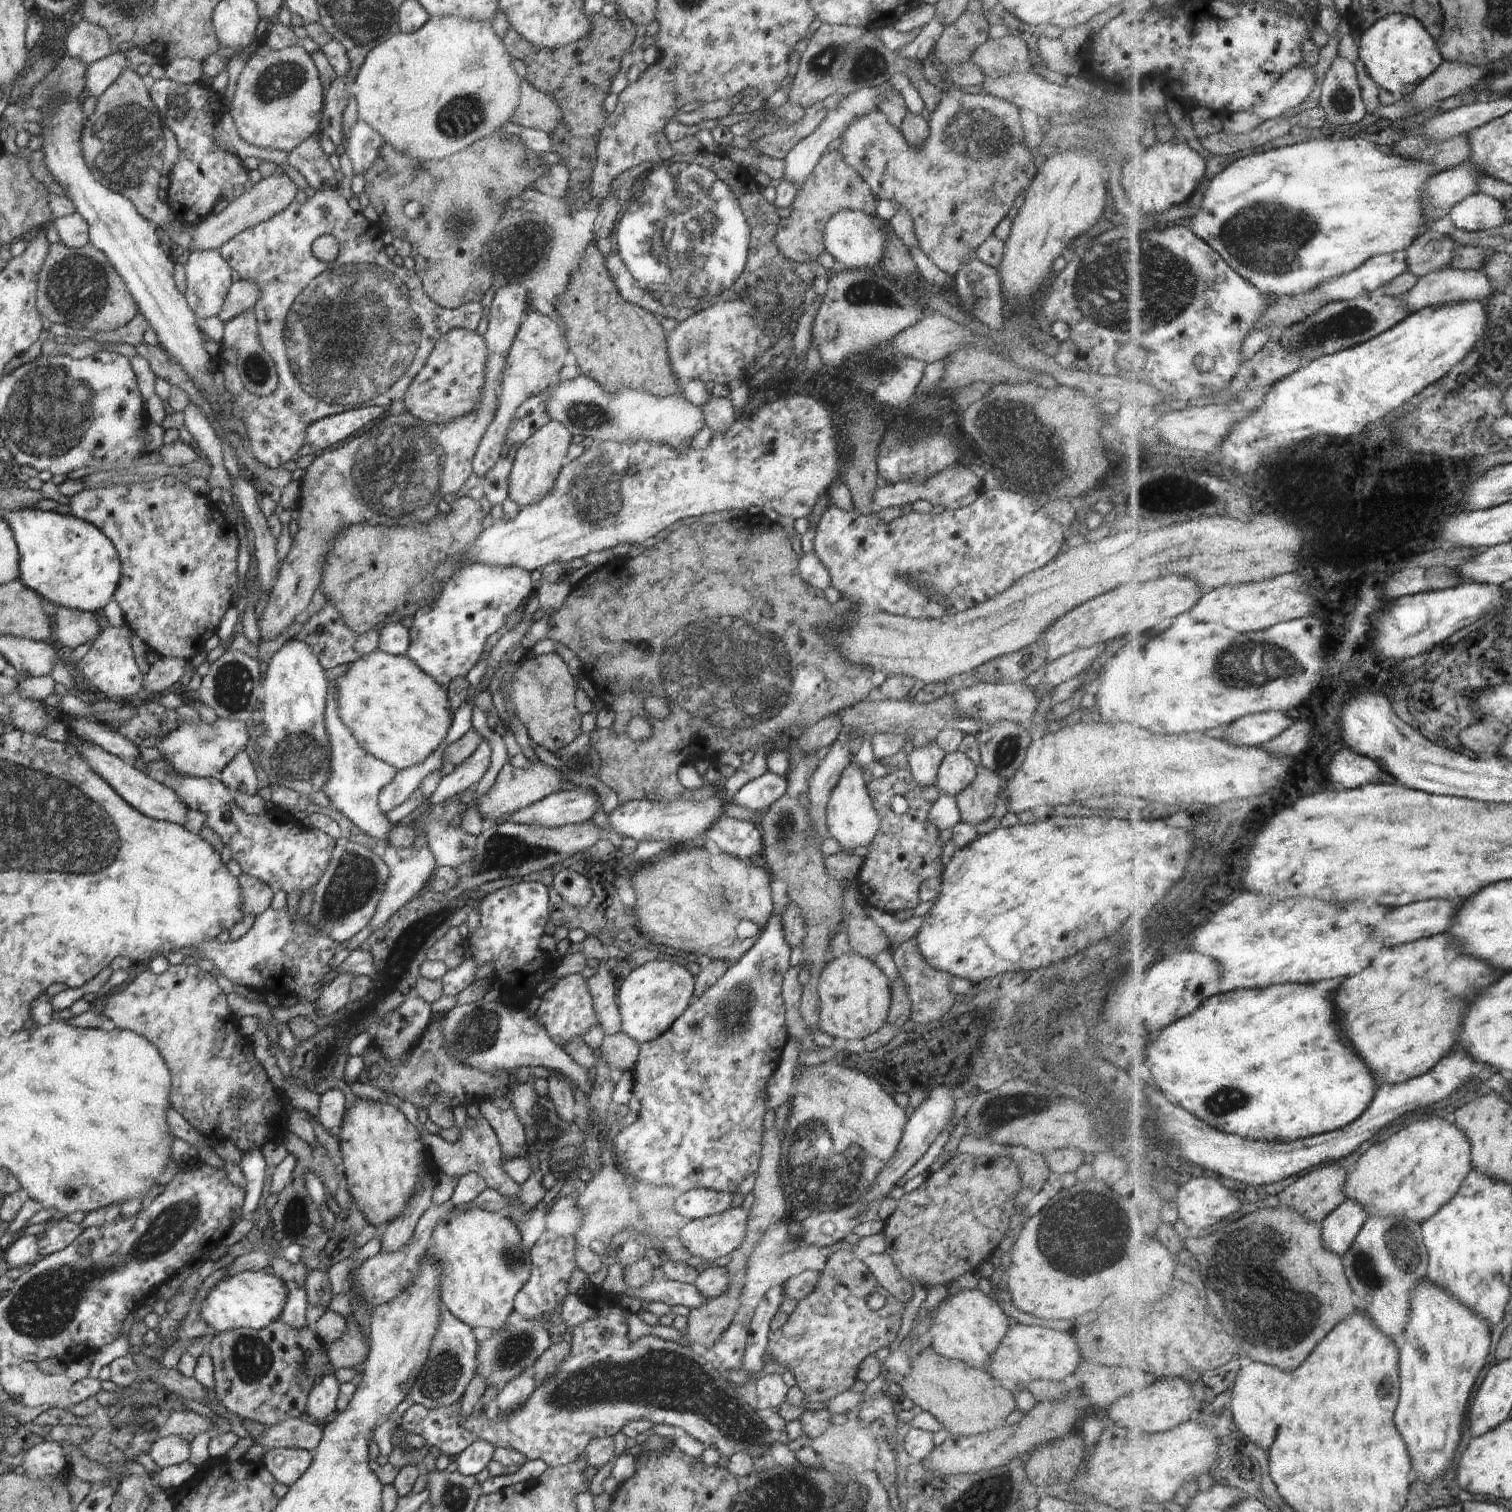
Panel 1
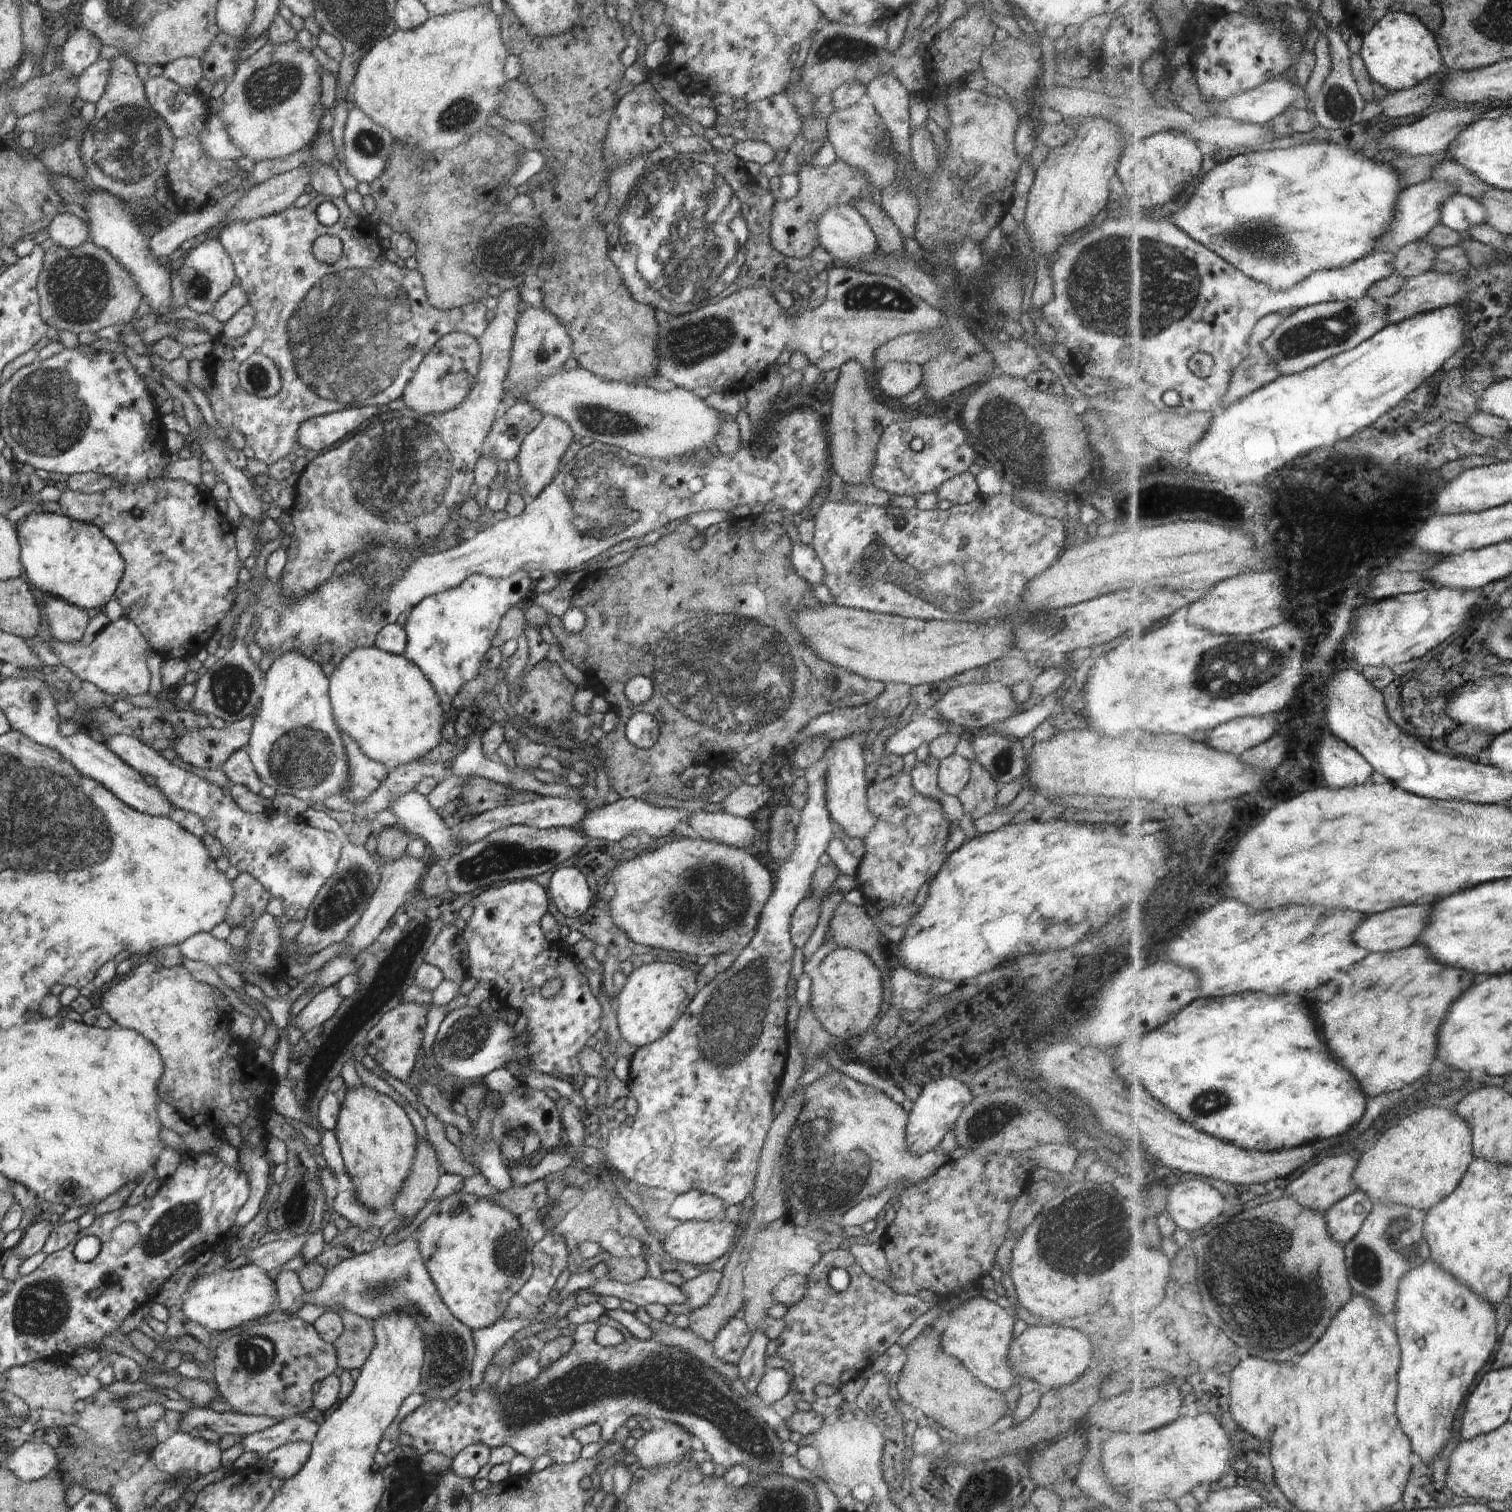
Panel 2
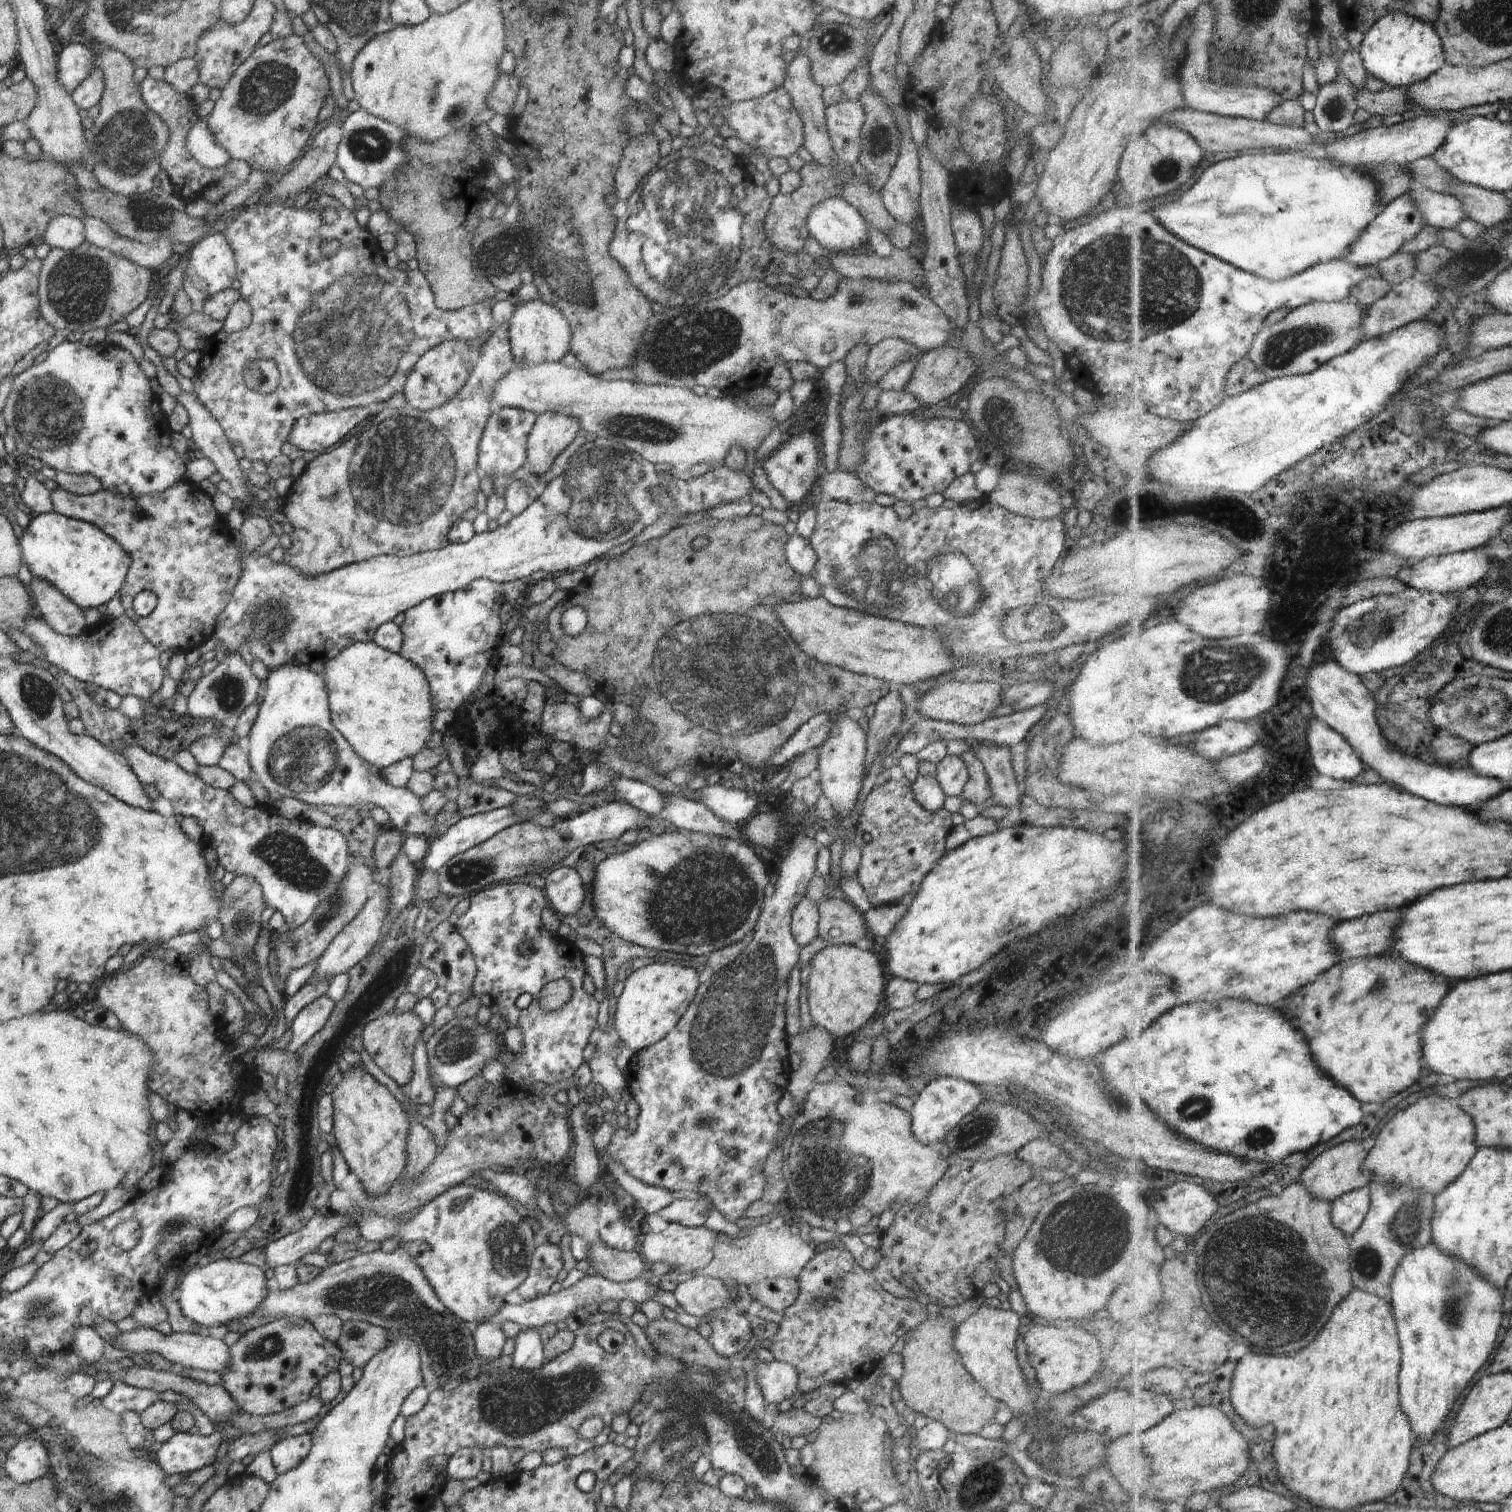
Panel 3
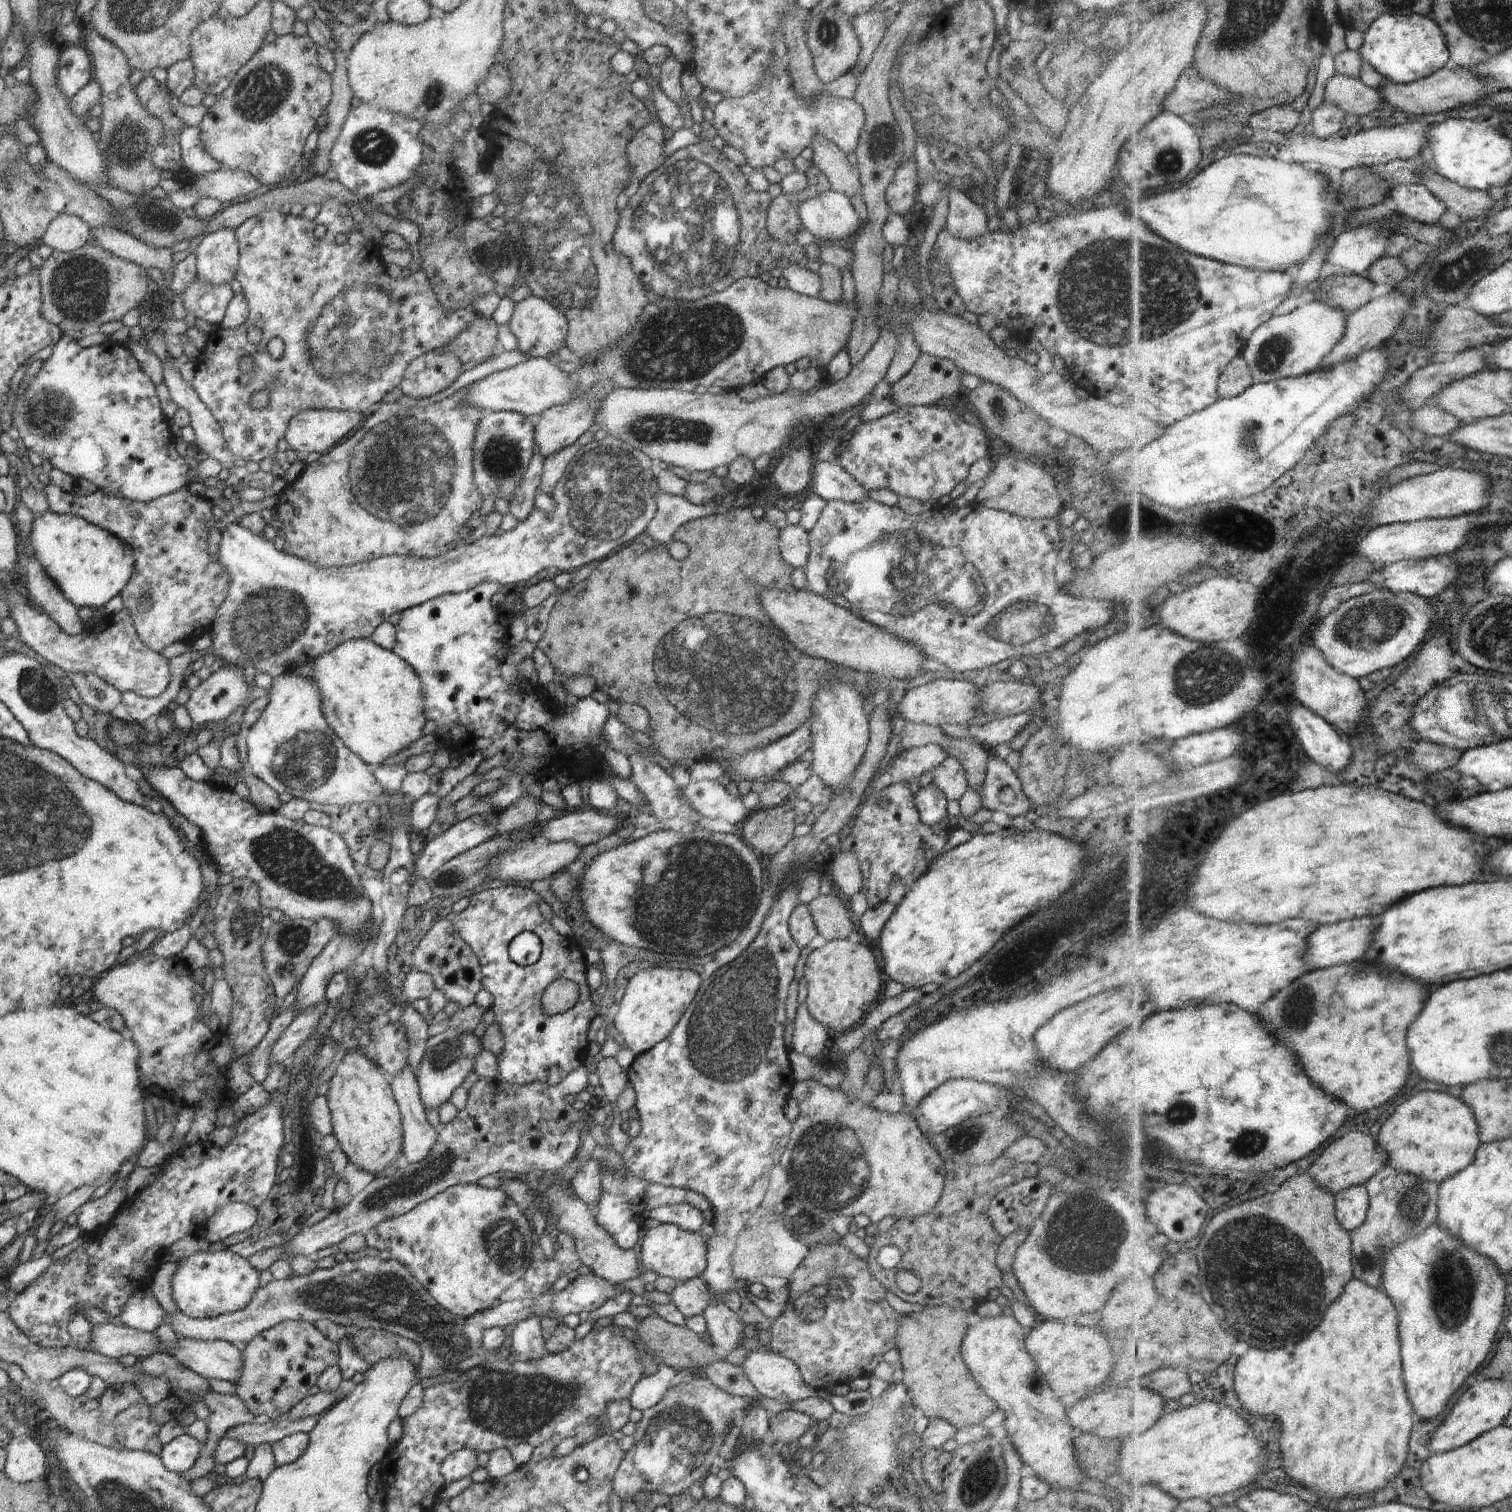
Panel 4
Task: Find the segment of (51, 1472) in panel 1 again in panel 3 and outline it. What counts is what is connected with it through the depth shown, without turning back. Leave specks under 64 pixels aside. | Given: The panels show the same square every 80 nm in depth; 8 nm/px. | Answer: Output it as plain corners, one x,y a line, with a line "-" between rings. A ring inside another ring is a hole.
25,1436
12,1449
6,1449
2,1467
19,1483
46,1477
51,1474
48,1449
36,1437

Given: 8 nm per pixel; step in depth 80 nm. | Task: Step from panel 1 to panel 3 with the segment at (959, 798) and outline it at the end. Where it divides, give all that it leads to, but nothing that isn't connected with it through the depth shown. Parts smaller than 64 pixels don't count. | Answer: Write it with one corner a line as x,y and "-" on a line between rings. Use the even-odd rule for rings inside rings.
970,748
970,751
960,758
965,762
969,777
960,798
975,804
979,812
993,803
989,780
984,774
982,763

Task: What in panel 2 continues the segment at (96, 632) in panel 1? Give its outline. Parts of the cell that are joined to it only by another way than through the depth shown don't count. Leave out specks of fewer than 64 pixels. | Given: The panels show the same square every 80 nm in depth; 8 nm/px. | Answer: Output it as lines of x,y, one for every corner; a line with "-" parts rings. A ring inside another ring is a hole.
47,593
44,597
46,601
40,608
46,632
63,643
80,642
91,619
87,610

